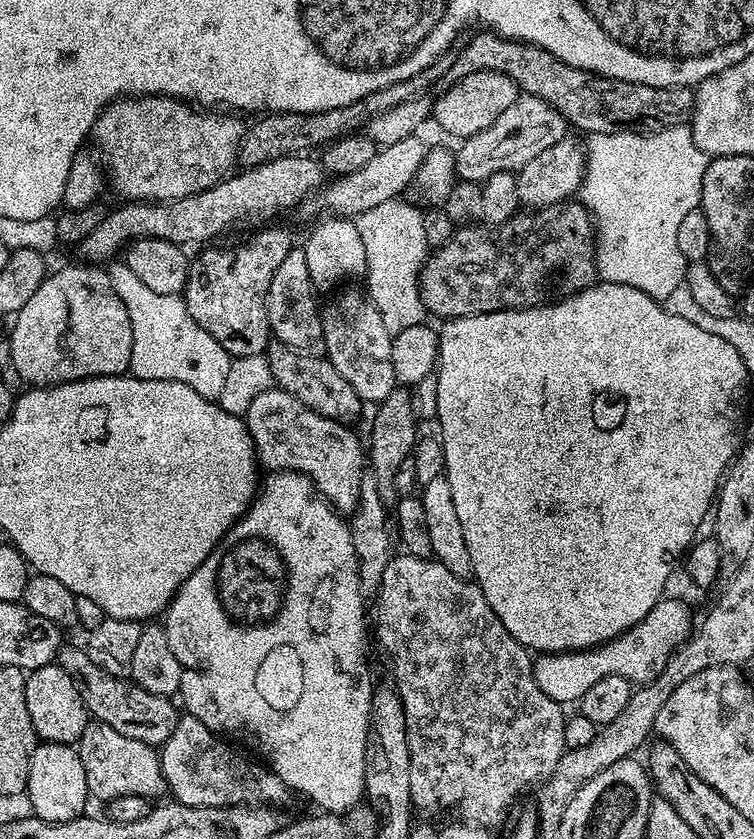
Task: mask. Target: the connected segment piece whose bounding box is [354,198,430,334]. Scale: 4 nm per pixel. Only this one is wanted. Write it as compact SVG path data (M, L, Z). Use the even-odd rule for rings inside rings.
M397 198L381 202L372 210L362 213L360 216L355 217L354 223L358 230L363 244L366 246L366 252L370 252L370 262L374 260L372 256L378 256L384 264L384 272L386 272L386 280L390 286L398 286L398 290L394 292L400 292L400 304L394 306L396 302L392 302L392 306L384 308L380 311L382 316L382 322L385 323L386 330L391 334L406 330L410 326L418 326L425 323L426 309L422 298L420 297L420 271L424 269L424 261L428 259L430 255L430 246L426 242L426 230L422 226L422 218L424 212L421 209L416 209L414 205L407 204L406 199Z

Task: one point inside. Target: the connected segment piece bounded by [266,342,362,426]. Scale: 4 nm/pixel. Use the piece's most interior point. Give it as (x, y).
(312, 379)

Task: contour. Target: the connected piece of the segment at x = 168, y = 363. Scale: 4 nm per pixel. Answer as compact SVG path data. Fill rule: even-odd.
M129 268L111 269L112 285L130 314L132 327L131 375L143 380L173 380L182 382L208 400L217 401L229 374L233 357L188 312L180 296L154 294L150 286L138 282Z

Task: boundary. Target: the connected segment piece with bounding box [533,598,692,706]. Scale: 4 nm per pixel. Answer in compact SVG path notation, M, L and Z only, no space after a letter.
M662 598L646 618L630 630L595 648L541 653L533 661L533 672L539 689L552 701L566 706L568 702L577 703L586 690L603 677L616 675L640 686L653 681L660 675L672 653L688 640L692 632L687 606L678 600L668 599Z

